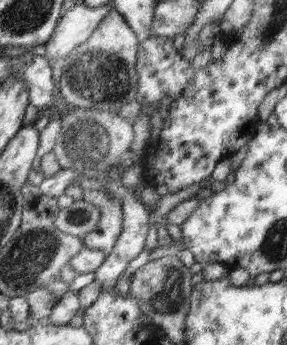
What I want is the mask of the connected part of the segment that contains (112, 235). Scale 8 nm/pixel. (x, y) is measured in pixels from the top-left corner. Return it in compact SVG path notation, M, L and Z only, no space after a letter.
M104 189L84 190L83 194L83 200L98 207L101 212L99 225L83 238L85 247L104 252L108 256L112 252L123 227L122 200L104 192Z

